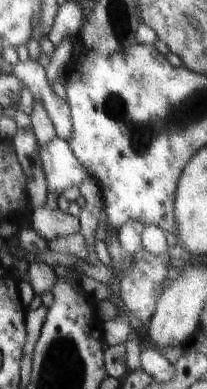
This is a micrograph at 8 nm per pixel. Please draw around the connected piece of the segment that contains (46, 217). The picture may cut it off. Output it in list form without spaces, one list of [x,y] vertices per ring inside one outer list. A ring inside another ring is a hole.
[[[63,202],[61,207],[57,209],[48,210],[48,208],[43,207],[42,210],[40,208],[34,210],[32,226],[34,226],[34,232],[45,240],[74,234],[81,230],[79,217],[68,213]]]

